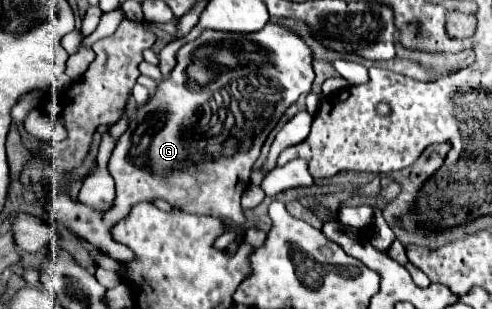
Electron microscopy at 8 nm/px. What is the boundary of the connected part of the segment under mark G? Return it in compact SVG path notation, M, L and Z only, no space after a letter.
M269 22L263 30L253 34L203 30L203 34L187 42L177 52L177 64L171 74L157 84L155 94L143 106L137 108L135 116L129 122L129 128L119 136L107 162L107 170L115 180L113 206L101 212L89 204L83 204L79 198L71 198L71 194L63 190L49 204L49 212L67 230L77 236L83 236L97 250L115 260L129 260L133 258L133 254L127 246L117 244L111 238L109 228L119 218L123 218L133 204L143 200L153 202L155 198L165 198L171 206L177 206L185 212L219 216L227 222L227 230L233 228L233 222L243 224L245 216L239 206L239 198L241 190L247 188L249 172L259 156L259 150L267 140L269 132L279 122L279 116L283 116L283 112L301 94L307 94L311 90L313 78L315 74L311 66L309 46L283 26Z

